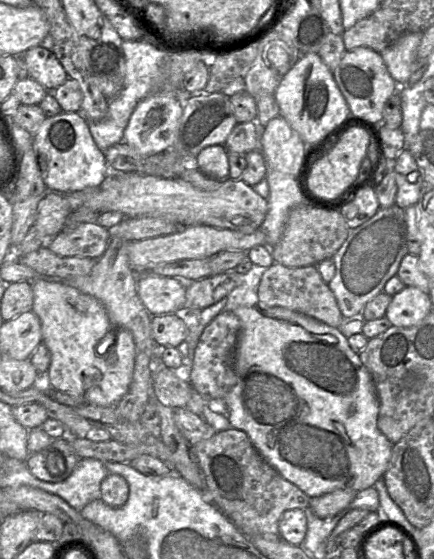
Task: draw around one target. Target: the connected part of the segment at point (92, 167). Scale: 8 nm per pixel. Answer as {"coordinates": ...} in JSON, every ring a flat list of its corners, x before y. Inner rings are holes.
{"coordinates":[[62,112,46,118,33,135,33,149,49,192,68,194,96,187,110,172,104,153,95,144,89,122,81,112]]}

